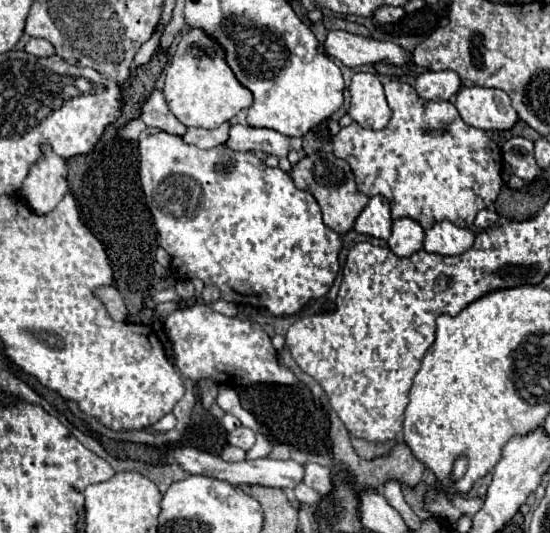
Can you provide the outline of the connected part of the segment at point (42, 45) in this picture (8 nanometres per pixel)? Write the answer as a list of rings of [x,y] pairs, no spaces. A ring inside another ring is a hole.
[[[29,38],[27,46],[25,46],[25,52],[27,52],[27,54],[33,54],[33,56],[53,56],[53,54],[55,54],[55,48],[53,48],[53,44],[47,42],[47,40]]]

